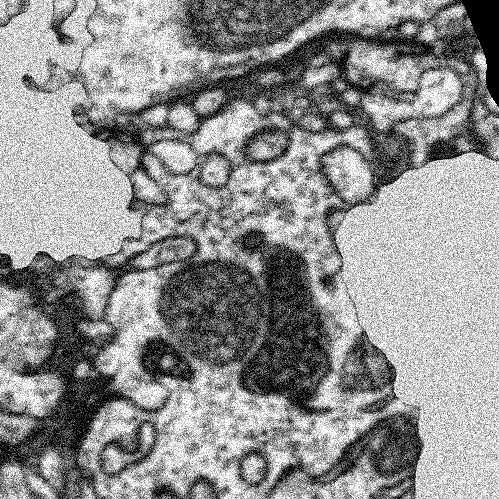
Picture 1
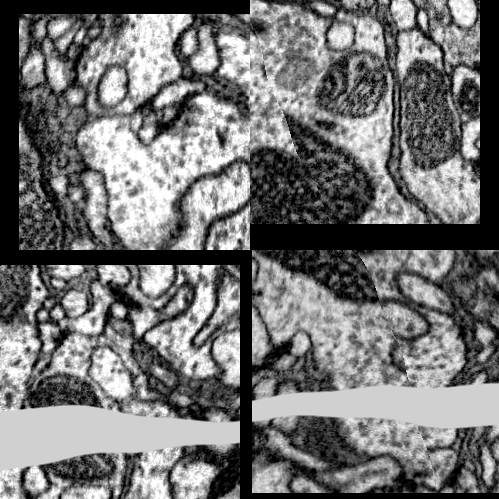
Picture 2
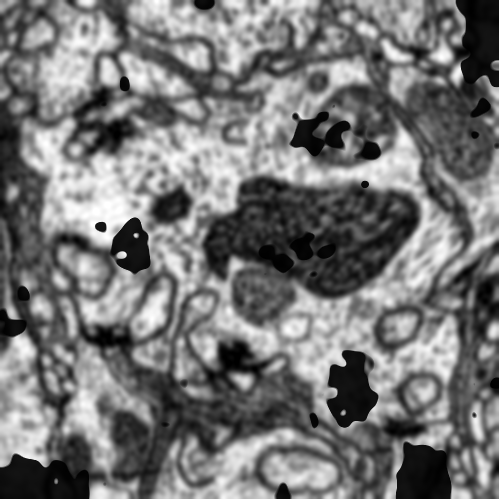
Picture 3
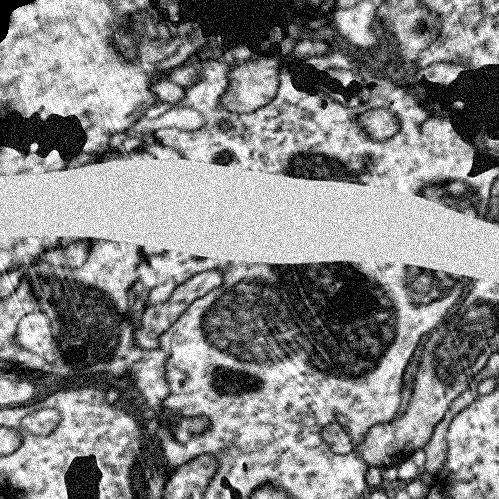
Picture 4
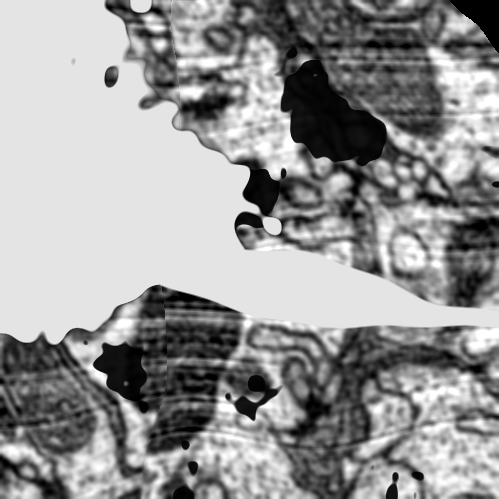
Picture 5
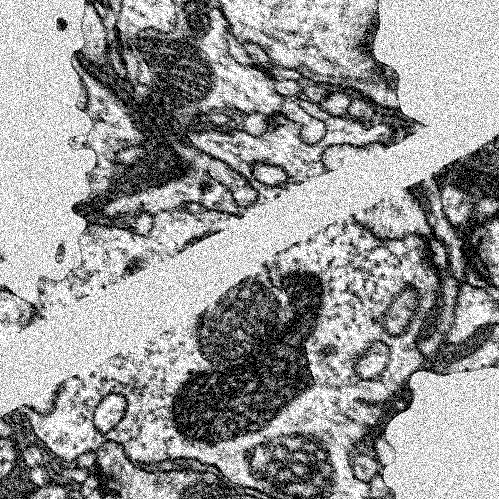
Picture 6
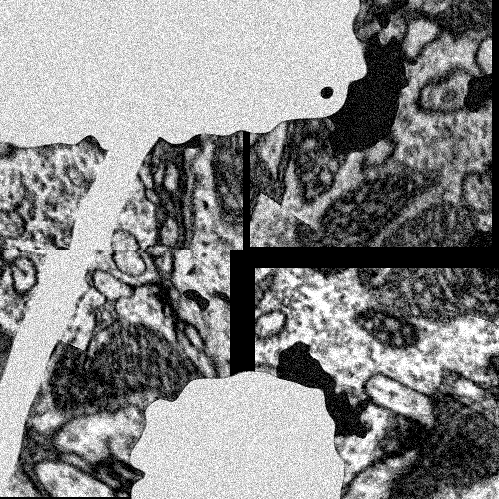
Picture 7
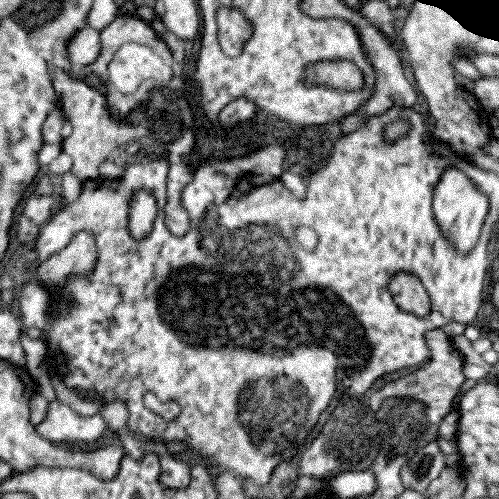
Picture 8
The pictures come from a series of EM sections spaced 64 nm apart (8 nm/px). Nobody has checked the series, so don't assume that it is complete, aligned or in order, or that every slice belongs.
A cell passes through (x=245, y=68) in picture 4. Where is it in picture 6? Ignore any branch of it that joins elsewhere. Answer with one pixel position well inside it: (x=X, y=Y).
(x=390, y=210)

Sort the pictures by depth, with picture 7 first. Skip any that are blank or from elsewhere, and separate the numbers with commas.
7, 1, 4, 6, 8, 3, 5, 2

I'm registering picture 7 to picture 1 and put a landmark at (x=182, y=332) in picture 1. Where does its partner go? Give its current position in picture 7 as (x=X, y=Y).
(x=416, y=307)

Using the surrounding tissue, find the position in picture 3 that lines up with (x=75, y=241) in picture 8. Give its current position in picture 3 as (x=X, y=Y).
(x=91, y=273)

